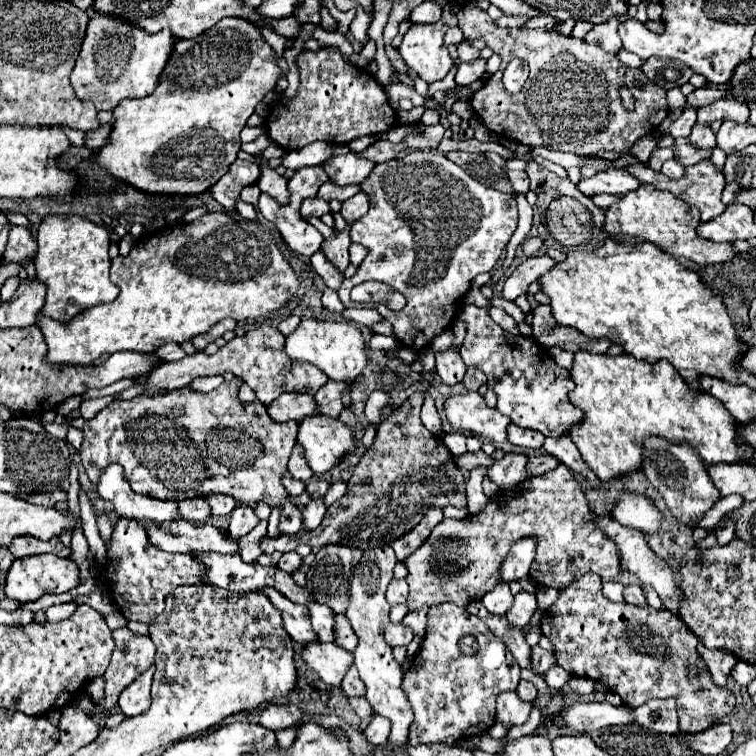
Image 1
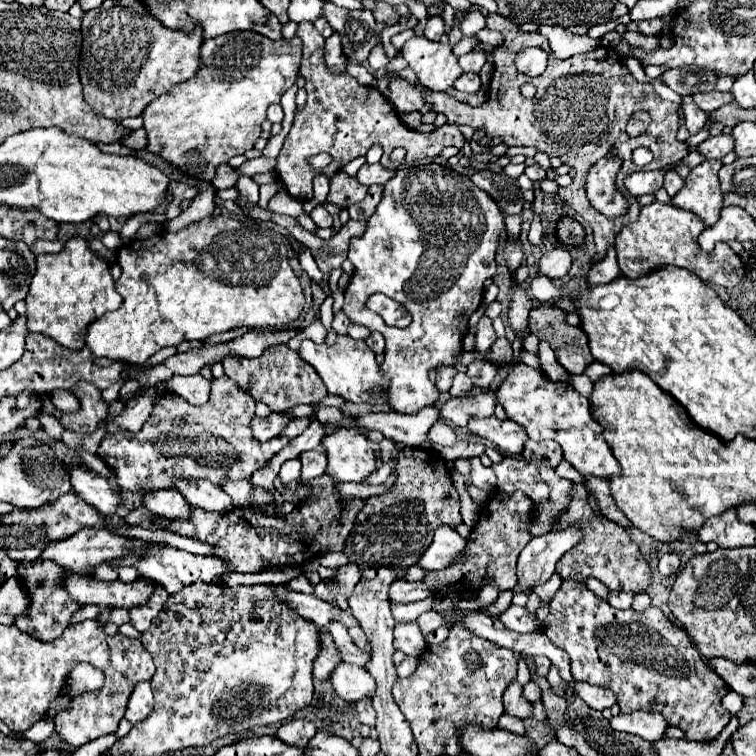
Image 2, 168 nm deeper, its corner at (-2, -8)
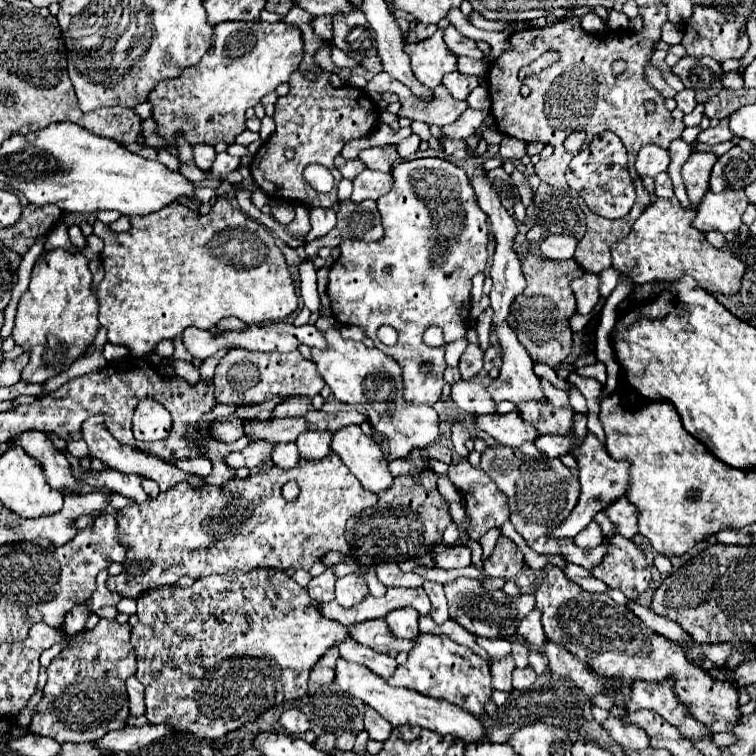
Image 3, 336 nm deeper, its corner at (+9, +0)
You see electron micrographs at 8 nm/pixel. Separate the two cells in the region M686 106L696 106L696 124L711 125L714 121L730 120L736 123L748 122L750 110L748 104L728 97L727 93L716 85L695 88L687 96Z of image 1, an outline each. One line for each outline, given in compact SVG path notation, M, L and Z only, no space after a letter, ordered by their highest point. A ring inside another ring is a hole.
M712 85L706 88L695 88L694 91L687 96L686 106L696 106L704 107L705 105L710 105L715 101L719 101L723 96L726 96L727 93L718 89L716 85Z
M726 95L710 105L698 107L696 124L711 125L714 121L725 120L742 124L748 122L749 117L750 110L747 103L736 101Z

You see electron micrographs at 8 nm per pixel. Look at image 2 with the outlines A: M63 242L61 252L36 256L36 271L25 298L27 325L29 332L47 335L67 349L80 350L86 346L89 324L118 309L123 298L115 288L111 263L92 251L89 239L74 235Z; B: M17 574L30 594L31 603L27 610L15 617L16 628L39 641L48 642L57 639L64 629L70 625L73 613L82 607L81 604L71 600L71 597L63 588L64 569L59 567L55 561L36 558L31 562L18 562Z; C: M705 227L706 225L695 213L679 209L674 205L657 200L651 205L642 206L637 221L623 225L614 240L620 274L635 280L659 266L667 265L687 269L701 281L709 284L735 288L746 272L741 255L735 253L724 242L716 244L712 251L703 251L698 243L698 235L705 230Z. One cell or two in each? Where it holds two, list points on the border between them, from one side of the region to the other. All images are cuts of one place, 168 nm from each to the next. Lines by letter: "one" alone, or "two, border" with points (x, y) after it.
A: one
B: one
C: one

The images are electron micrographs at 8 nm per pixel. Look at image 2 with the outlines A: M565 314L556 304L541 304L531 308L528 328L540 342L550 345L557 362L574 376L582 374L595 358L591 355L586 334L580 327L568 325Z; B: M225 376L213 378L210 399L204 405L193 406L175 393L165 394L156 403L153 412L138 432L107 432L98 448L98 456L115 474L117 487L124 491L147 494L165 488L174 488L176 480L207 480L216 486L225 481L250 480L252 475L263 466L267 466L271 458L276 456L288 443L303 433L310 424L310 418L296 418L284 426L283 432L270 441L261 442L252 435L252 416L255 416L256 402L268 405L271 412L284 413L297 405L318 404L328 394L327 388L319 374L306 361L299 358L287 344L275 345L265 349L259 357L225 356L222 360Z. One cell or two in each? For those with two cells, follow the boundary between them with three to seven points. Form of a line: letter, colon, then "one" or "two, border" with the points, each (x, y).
A: one
B: two, border (225, 376), (230, 377), (255, 402)

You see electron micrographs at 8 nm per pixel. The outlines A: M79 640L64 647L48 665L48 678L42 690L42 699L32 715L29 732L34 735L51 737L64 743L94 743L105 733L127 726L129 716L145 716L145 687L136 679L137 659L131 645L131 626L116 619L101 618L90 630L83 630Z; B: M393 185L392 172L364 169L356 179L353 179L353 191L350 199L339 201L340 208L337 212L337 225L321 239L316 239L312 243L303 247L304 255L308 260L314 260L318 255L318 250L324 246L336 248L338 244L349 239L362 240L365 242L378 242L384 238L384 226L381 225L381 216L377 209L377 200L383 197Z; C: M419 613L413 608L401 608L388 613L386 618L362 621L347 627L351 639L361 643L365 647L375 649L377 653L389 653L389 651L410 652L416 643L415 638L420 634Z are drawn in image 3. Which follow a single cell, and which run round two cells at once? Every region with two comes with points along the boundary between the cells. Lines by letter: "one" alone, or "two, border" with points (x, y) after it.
A: two, border (135, 676), (131, 675), (125, 681), (130, 715)
B: two, border (350, 200), (360, 201), (370, 198), (376, 201)
C: two, border (385, 618), (384, 620), (388, 628), (394, 635), (401, 639), (414, 640)

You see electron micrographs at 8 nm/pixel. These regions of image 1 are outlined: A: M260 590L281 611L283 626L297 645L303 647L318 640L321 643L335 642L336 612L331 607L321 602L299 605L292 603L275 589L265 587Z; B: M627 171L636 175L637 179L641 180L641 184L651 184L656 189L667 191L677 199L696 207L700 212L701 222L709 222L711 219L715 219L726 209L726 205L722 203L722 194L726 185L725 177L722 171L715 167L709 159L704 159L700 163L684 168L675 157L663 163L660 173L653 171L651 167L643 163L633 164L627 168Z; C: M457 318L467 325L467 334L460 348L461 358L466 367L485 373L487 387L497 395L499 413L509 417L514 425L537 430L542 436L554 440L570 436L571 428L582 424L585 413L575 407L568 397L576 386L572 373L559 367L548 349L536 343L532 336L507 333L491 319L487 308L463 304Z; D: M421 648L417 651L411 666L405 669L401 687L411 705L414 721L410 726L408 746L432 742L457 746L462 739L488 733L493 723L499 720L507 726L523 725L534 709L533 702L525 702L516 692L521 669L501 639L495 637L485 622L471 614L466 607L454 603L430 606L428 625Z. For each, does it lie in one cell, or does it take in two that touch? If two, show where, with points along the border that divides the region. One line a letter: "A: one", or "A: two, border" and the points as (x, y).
A: two, border (305, 607), (308, 609), (309, 619), (318, 639)
B: two, border (684, 168), (683, 174), (678, 178), (668, 178), (660, 172)
C: one
D: two, border (515, 691), (505, 690), (496, 698), (496, 719)

